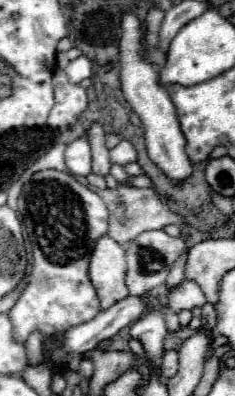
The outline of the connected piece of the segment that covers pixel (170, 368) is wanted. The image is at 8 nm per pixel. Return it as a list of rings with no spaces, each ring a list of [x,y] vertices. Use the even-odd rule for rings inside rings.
[[[166,351],[162,355],[160,371],[162,371],[162,377],[164,379],[170,379],[170,377],[176,375],[176,371],[178,371],[178,353],[176,351]]]

